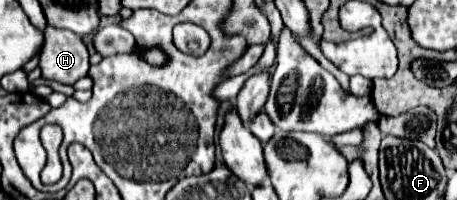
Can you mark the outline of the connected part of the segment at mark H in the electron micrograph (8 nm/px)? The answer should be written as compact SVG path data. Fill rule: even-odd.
M46 25L38 67L44 79L72 85L84 77L90 67L88 49L76 33Z

